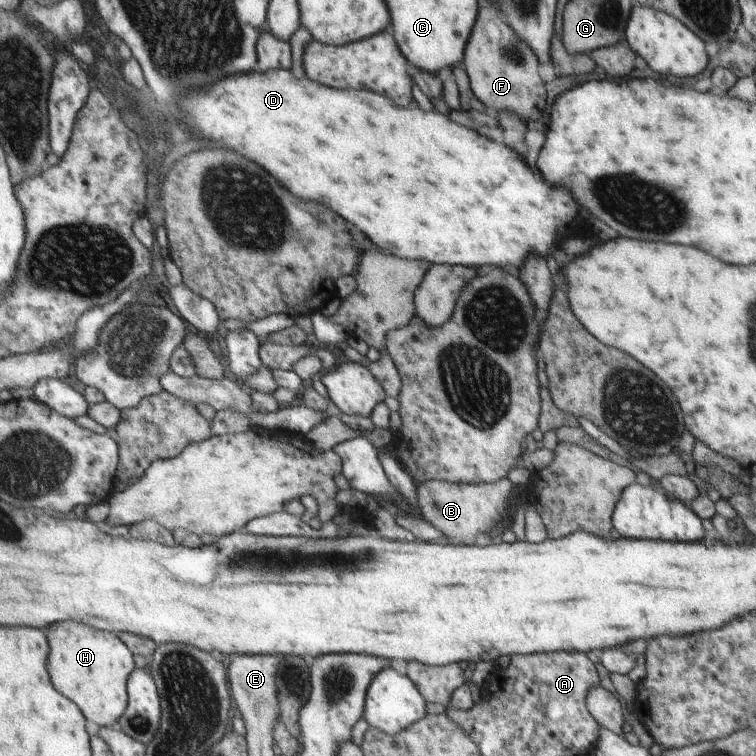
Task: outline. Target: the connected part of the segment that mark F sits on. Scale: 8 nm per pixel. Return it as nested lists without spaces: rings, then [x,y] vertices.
[[[495,4],[479,8],[478,20],[475,21],[474,30],[471,30],[469,40],[465,42],[465,52],[463,52],[461,60],[473,96],[482,102],[489,112],[509,110],[525,121],[539,118],[541,110],[545,108],[545,90],[543,90],[543,84],[537,74],[537,58],[531,52],[531,46],[527,46],[523,40],[519,40],[515,36],[513,28],[507,26],[507,22],[503,22]]]

